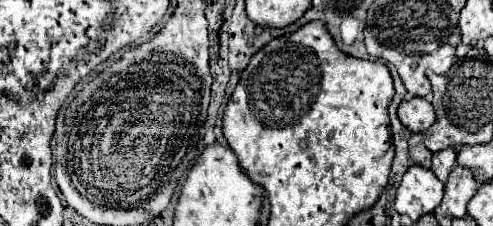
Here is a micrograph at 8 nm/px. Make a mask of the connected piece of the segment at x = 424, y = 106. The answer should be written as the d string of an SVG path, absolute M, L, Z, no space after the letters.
M419 96L403 100L397 108L397 116L411 132L427 132L429 126L435 122L435 112L431 102Z

